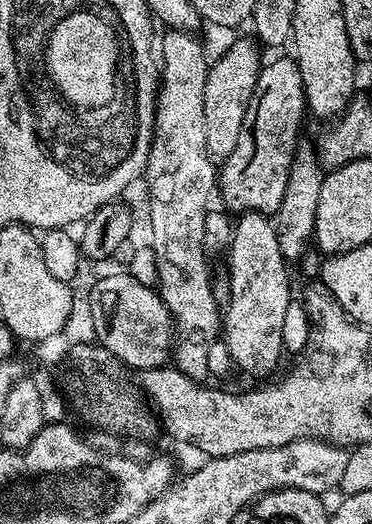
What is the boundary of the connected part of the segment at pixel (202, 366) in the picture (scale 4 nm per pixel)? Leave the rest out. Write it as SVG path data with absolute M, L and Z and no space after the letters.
M168 30L165 38L158 42L158 58L162 65L158 70L158 89L156 92L156 119L152 129L152 143L148 153L148 162L144 165L143 177L148 178L148 226L152 229L152 239L150 245L156 263L158 264L158 293L161 300L166 304L166 308L172 314L172 325L174 327L174 345L170 355L171 361L176 369L193 379L195 382L204 382L209 377L206 360L209 357L209 349L212 344L218 341L222 334L222 306L214 300L212 291L212 278L208 274L208 258L204 255L204 233L208 230L208 201L214 198L214 191L218 186L218 166L210 160L206 152L206 119L202 113L202 96L206 92L206 76L210 58L204 55L204 46L196 39L195 33L186 30Z

